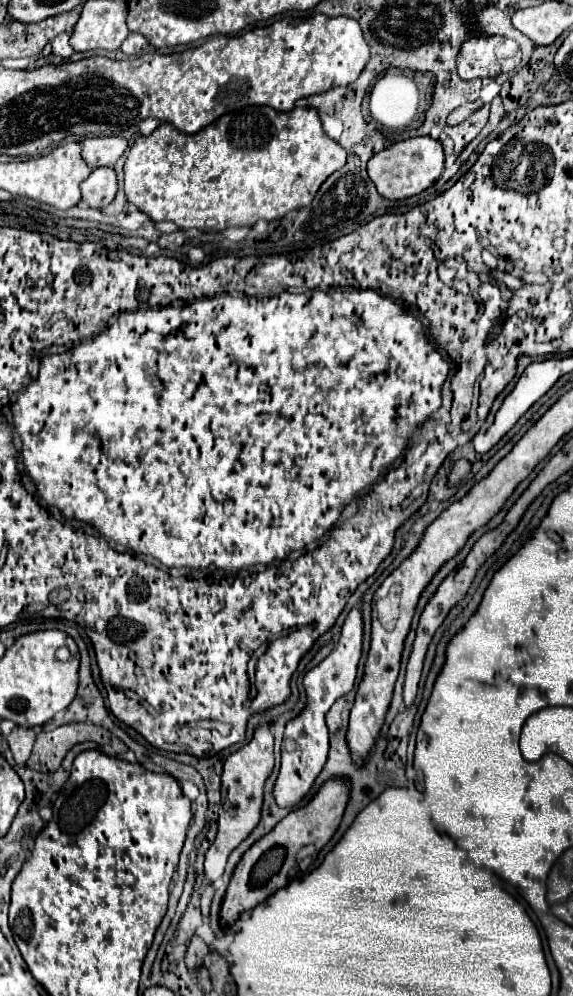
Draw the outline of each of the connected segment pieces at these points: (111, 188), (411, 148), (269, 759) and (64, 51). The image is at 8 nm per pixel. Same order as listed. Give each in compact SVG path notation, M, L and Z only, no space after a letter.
M97 168L81 184L81 200L97 210L111 204L115 192L117 192L117 178L113 168Z
M419 136L419 138L407 138L401 142L395 142L393 146L377 152L369 164L367 164L367 172L369 178L373 180L377 192L383 198L389 200L403 200L409 196L415 196L423 190L427 190L429 186L433 186L441 172L443 172L443 148L439 140L433 140L431 136Z
M259 726L249 744L235 750L223 766L221 774L221 812L219 812L219 832L215 842L205 854L205 878L213 884L223 876L227 856L253 832L261 818L263 804L263 784L273 770L273 734L269 726Z
M67 32L57 34L51 44L53 44L53 54L59 54L59 56L63 56L63 58L69 58L69 56L75 52L75 50L71 48L71 44L69 44L69 34L67 34Z

